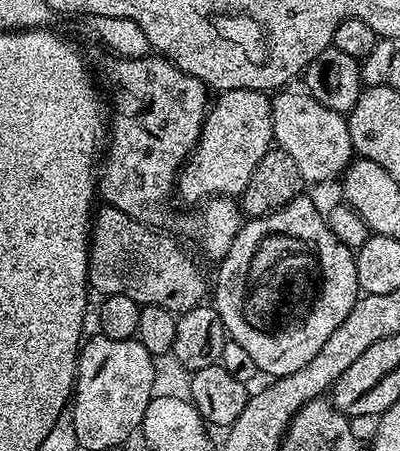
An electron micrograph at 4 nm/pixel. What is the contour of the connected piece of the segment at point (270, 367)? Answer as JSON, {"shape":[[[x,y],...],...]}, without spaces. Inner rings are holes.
{"shape":[[[304,193],[298,194],[276,211],[269,211],[266,215],[249,218],[234,237],[234,245],[230,245],[230,253],[226,253],[226,257],[219,260],[220,272],[217,273],[216,279],[214,275],[214,295],[216,291],[214,306],[222,317],[225,332],[232,341],[237,342],[247,353],[250,353],[251,360],[254,361],[258,371],[264,375],[268,374],[268,377],[289,375],[302,369],[302,365],[306,365],[310,361],[310,357],[314,357],[314,353],[318,353],[318,349],[322,349],[326,337],[330,337],[330,333],[334,333],[334,329],[338,329],[338,325],[342,325],[342,317],[346,317],[346,313],[350,313],[350,309],[362,294],[358,285],[356,257],[353,248],[347,247],[345,243],[338,241],[338,237],[334,237],[334,233],[328,227],[325,212],[319,211],[315,201],[307,199],[306,195]]]}

